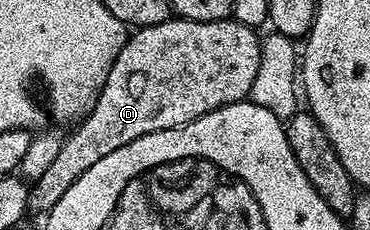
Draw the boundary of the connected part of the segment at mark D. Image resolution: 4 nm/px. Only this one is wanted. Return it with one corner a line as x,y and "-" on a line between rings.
169,17
158,25
150,25
149,27
133,30
126,42
124,42
124,47
118,53
118,57
102,85
100,96
96,98
96,104
90,108
83,119
79,120
79,123
75,126
77,127
76,131
70,132
68,139
66,135
58,149
58,157
54,157
54,162
47,167
46,173
42,173
42,177
38,177
31,184
28,191
29,212
35,213
35,211
40,211
40,213
47,213
54,205
58,205
58,197
62,197
62,193
66,193
66,189
70,189
70,185
74,185
74,181
78,181
78,177
82,177
82,173
86,173
86,169
90,169
90,165
94,165
94,161
102,161
102,157
106,157
106,153
114,153
114,149
122,149
122,145
130,145
130,141
134,141
138,137
146,137
146,133
158,133
162,129
181,127
206,113
210,113
214,109
247,100
252,94
254,77
258,77
261,42
261,36
253,28
242,25
238,20
231,17
219,19
218,21
194,21
193,19

